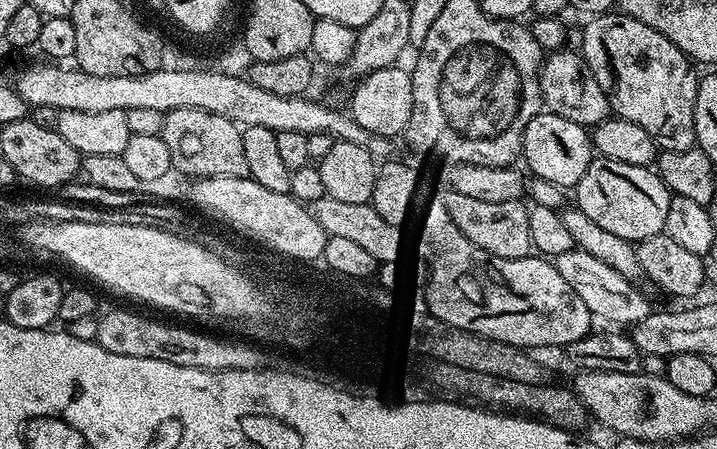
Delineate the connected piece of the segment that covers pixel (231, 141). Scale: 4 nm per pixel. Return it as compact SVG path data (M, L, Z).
M179 108L163 113L160 137L170 149L173 169L185 172L188 178L213 176L214 178L238 178L248 176L245 151L242 150L242 132L239 124L222 118L222 114L210 114L197 108Z

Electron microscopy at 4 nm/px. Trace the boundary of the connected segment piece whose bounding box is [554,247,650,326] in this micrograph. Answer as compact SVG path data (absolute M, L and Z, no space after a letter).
M574 247L566 254L558 254L554 257L554 263L558 274L566 278L566 286L586 302L586 306L592 312L597 321L609 320L612 324L625 324L631 326L642 322L650 311L648 300L635 288L636 284L631 279L618 274L618 271L611 269L605 262L600 262L594 258L593 254L588 254L582 249Z

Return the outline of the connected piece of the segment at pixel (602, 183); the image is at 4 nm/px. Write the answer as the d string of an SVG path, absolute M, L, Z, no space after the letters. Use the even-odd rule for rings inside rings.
M596 158L575 185L575 203L603 230L620 238L639 242L664 231L666 210L672 193L651 167L627 165L616 160Z

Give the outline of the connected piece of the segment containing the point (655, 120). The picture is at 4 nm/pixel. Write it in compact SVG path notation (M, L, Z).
M619 10L596 14L589 20L592 21L585 26L584 33L580 36L580 46L578 46L578 48L594 78L598 78L598 86L602 86L602 90L606 94L609 109L611 109L617 117L628 119L630 122L642 126L647 134L650 134L650 138L653 139L657 149L673 152L674 150L690 150L691 148L697 147L696 131L694 130L694 102L696 101L698 76L697 73L692 73L692 68L694 69L693 61L689 60L682 50L678 50L678 46L674 46L674 42L670 42L670 38L666 38L658 30L646 26L646 22L638 22L638 18L629 16Z

